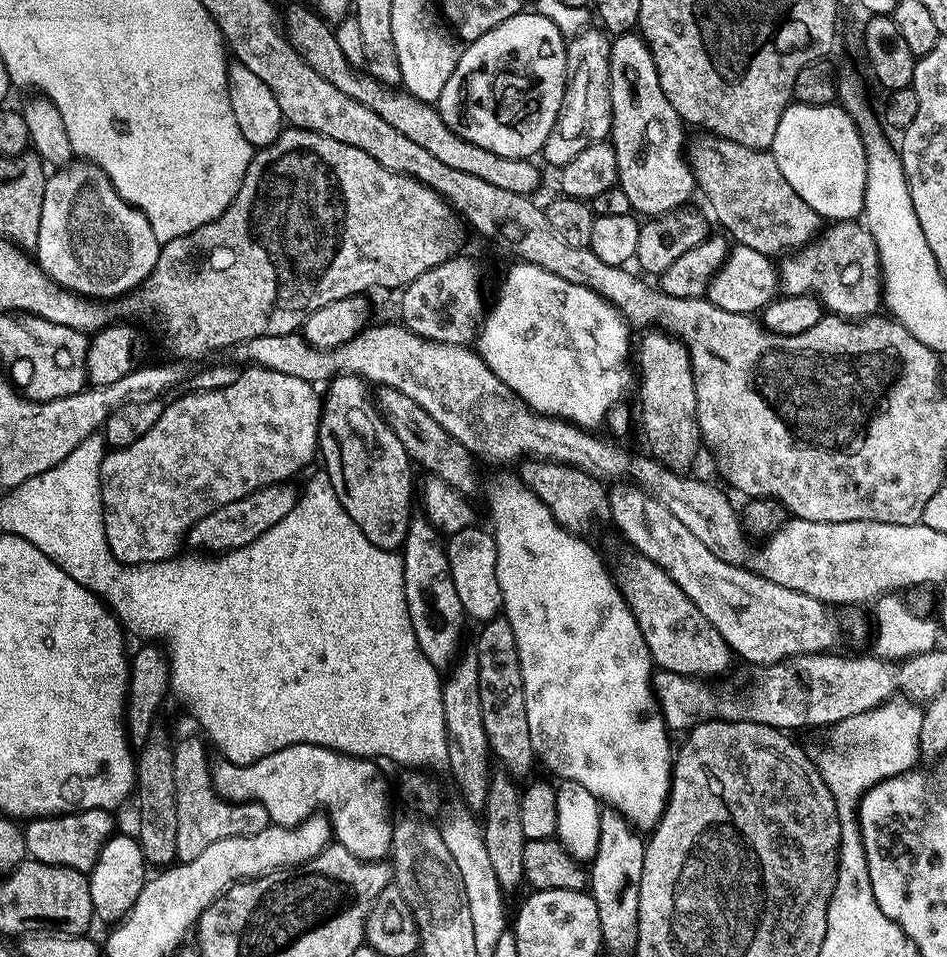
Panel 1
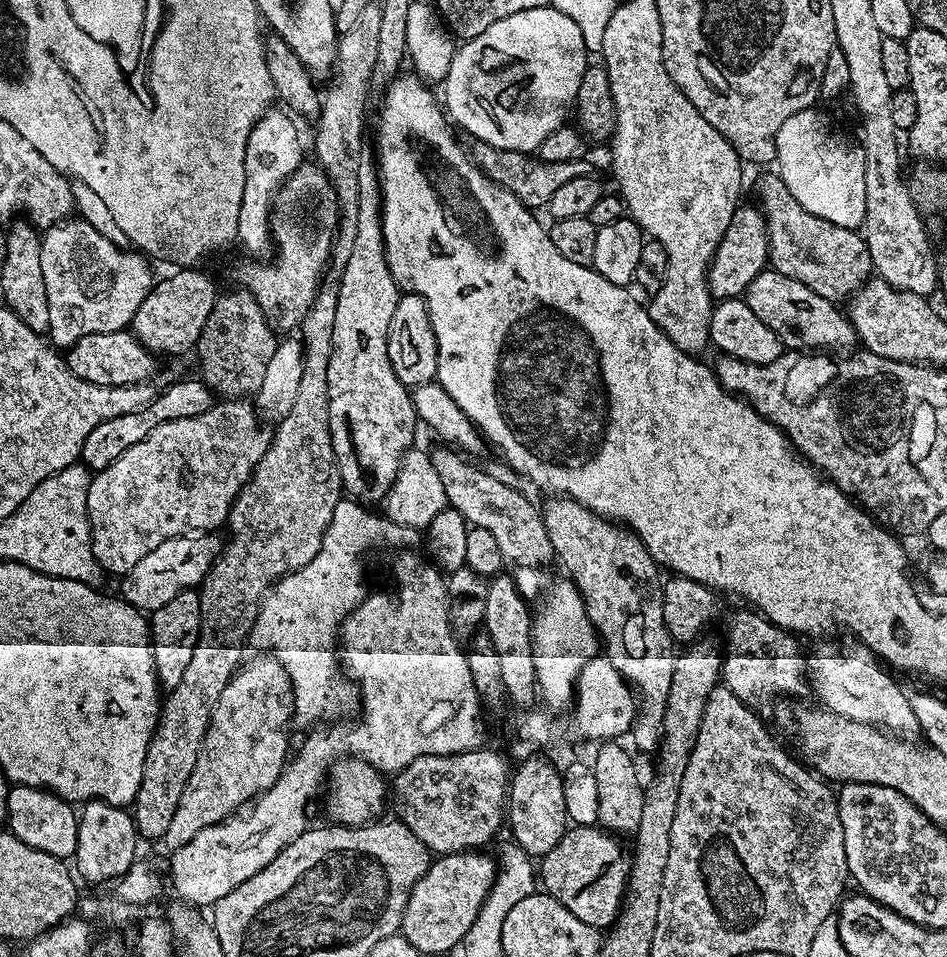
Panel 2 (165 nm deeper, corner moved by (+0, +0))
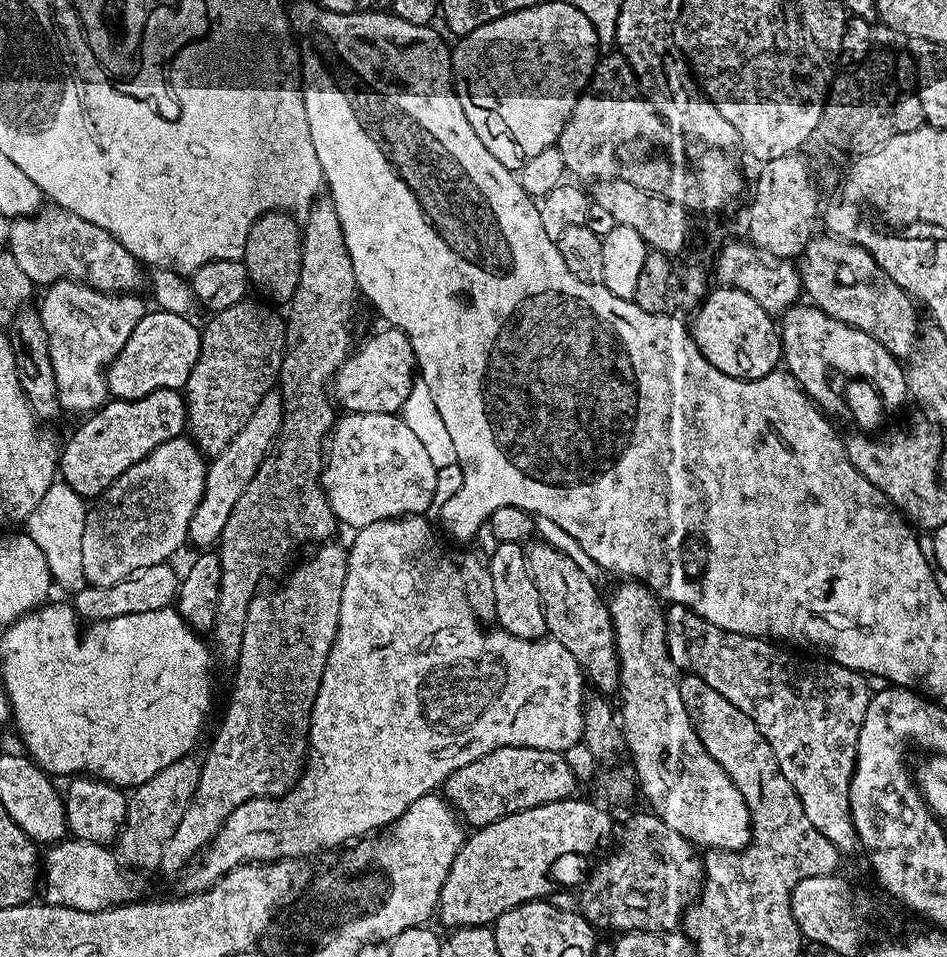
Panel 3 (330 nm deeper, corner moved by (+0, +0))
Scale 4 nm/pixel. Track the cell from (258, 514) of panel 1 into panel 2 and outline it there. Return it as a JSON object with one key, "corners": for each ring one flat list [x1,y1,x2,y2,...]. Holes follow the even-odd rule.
{"corners":[[211,531,170,538,162,542,162,546,150,550,150,554,146,554,146,558,142,558,142,562,138,562,134,570,126,573,122,580,122,598,145,614,157,612,159,608,166,606,166,602,170,602,170,598,182,594,182,590,195,589,203,584,221,551,222,540]]}

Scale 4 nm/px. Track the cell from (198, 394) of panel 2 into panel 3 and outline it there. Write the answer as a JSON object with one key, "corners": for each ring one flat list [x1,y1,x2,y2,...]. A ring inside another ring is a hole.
{"corners":[[159,388,158,390,154,390,150,394,146,394,142,398,138,398,137,400,118,400,115,398,109,399,107,403,103,406,96,409,95,412,91,413,87,418,81,419,84,420,80,425,76,428,76,433,73,434,72,437,69,438,68,441,63,441,61,450,60,450,60,462,58,465,58,476,63,483,66,483,70,486,70,490,74,490,80,496,85,498,95,498,97,496,101,496,103,492,109,486,114,483,115,480,120,477,123,472,128,470,130,466,134,464,134,462,138,462,142,458,146,456,150,452,150,450,154,450,157,446,159,446,162,442,166,442,167,440,172,440,175,436,185,435,186,425,188,423,188,406,184,402,183,395,175,388]]}

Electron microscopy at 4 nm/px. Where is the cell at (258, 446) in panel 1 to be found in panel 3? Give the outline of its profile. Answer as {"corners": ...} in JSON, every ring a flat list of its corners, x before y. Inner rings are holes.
{"corners":[[187,435,162,442,144,458,134,462,101,496,95,497,93,504,96,505,88,508,82,530,82,574,85,581,94,586,114,586,114,582,122,582,122,578,134,574,134,570,171,561,171,556,183,544,189,543,190,518,202,498,207,473,204,453]]}

